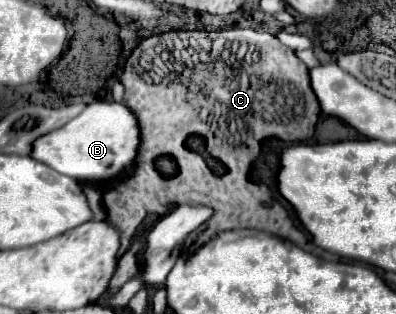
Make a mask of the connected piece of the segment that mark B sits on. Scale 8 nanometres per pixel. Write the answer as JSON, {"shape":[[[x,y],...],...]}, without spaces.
{"shape":[[[93,102],[63,128],[35,140],[31,156],[59,174],[83,184],[107,182],[135,164],[141,144],[141,128],[131,108],[117,102]]]}

